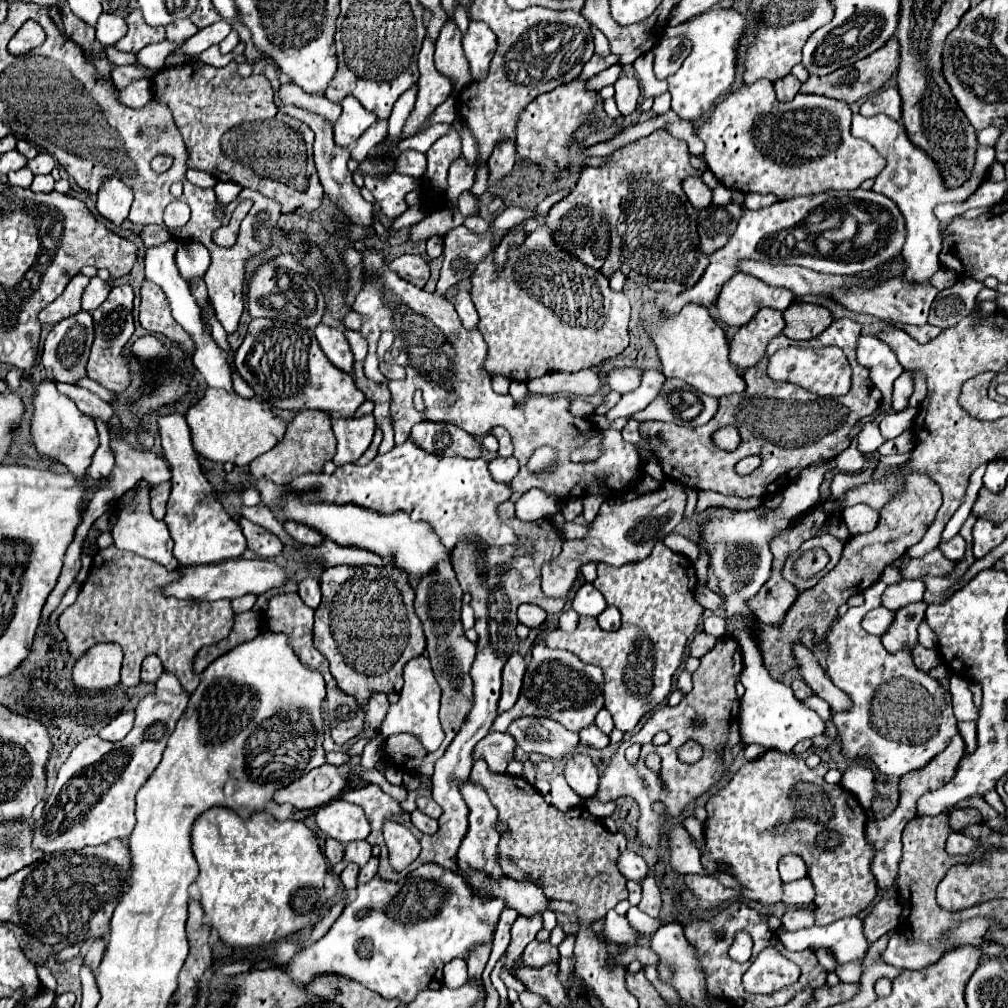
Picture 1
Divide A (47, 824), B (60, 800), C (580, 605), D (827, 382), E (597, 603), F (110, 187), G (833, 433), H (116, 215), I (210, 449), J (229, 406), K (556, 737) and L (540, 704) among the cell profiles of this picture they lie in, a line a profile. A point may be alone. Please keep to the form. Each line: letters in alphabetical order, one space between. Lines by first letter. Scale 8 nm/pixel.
A B
C E
D
F H
G
I J
K
L

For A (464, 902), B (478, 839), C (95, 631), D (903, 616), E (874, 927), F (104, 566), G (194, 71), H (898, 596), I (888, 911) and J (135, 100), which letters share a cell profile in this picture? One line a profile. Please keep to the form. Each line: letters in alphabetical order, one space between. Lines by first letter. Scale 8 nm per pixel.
A
B
C F
D
E I
G
H
J

